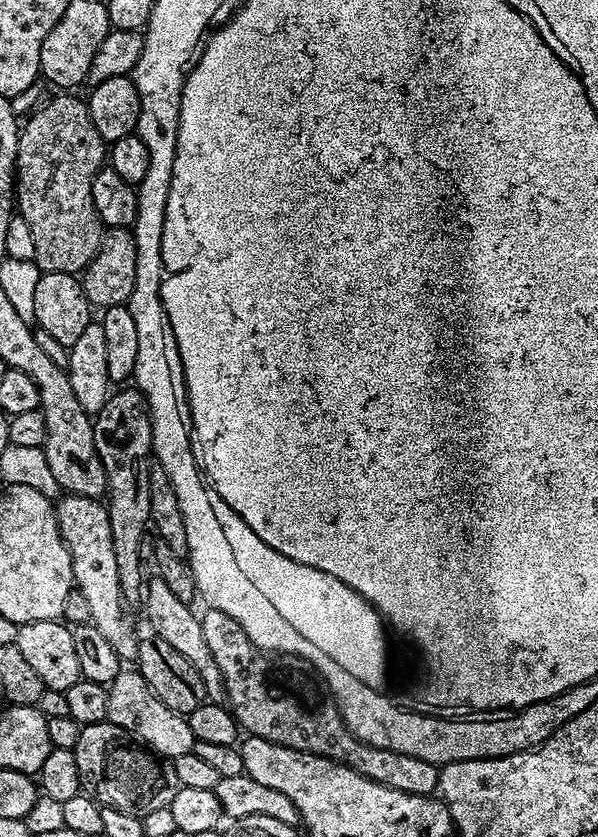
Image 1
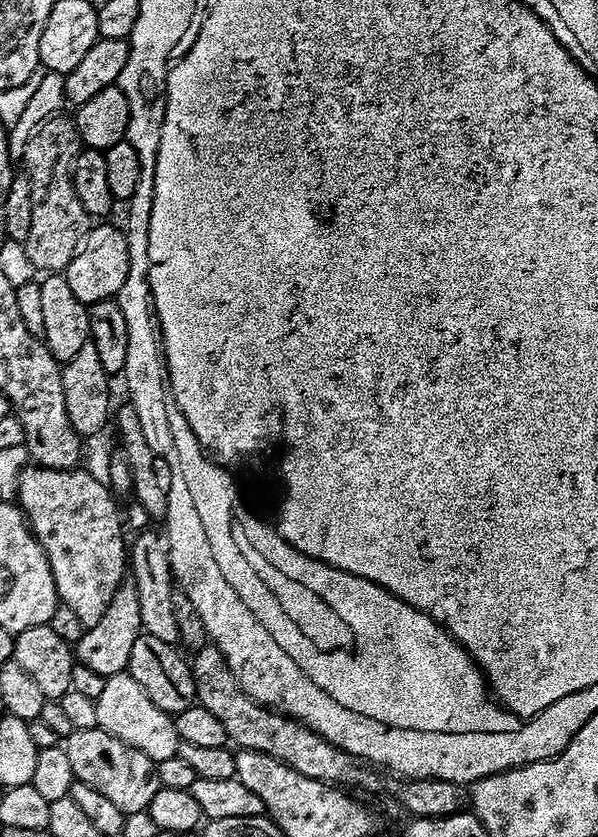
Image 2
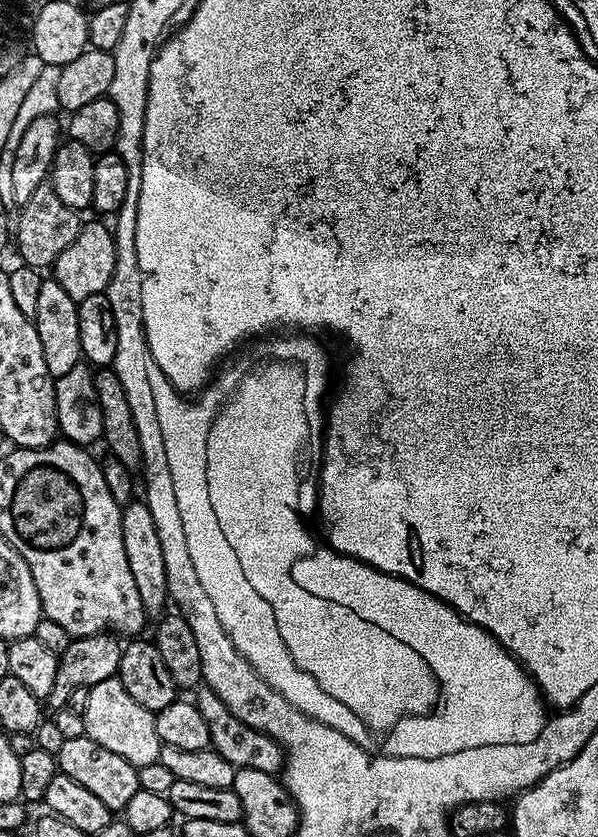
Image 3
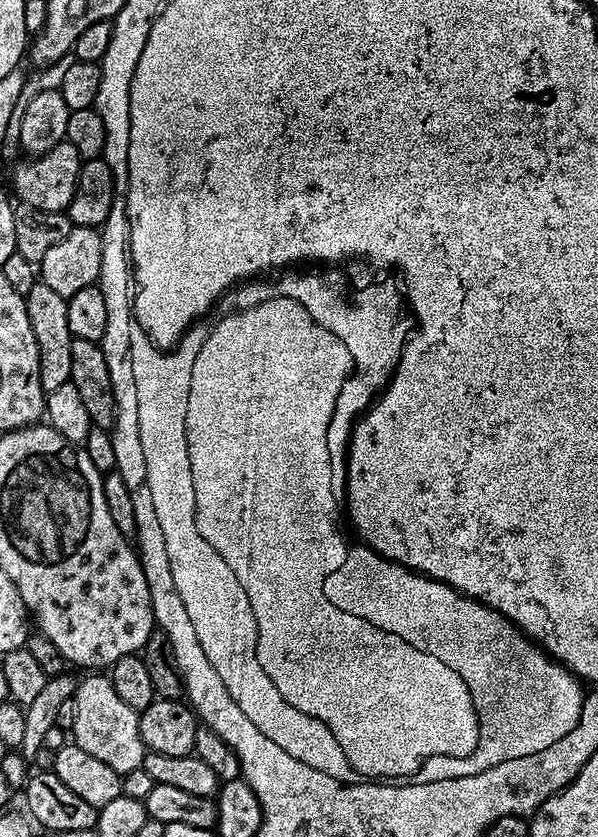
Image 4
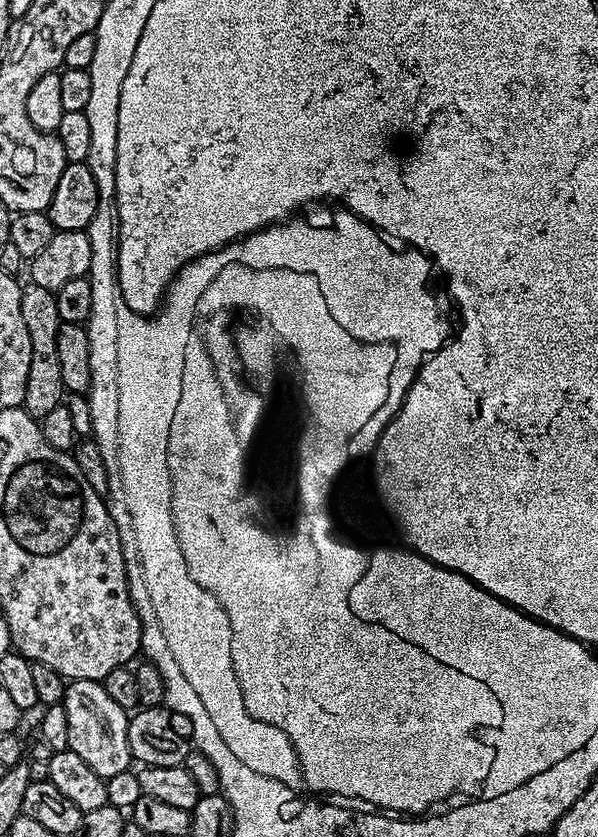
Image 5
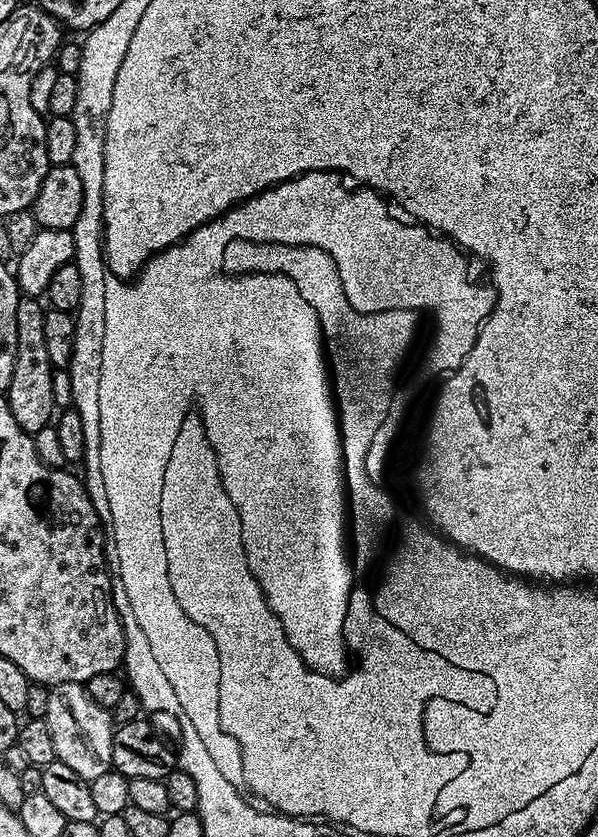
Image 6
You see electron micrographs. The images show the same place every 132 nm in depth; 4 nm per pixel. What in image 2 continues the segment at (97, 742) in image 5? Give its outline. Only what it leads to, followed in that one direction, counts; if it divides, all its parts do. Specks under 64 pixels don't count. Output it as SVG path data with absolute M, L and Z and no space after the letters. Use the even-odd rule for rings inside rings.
M127 671L105 679L102 694L98 694L95 704L98 727L114 734L114 738L122 738L122 742L142 750L142 754L157 762L176 755L176 748L182 741L176 733L175 719L158 706L154 706L146 690L142 690L142 686L138 686L138 682L134 682L134 678L129 676Z

